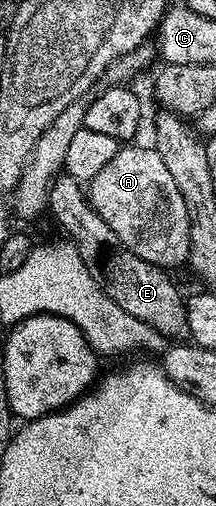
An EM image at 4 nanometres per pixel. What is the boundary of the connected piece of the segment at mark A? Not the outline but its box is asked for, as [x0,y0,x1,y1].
[91,145,191,269]

